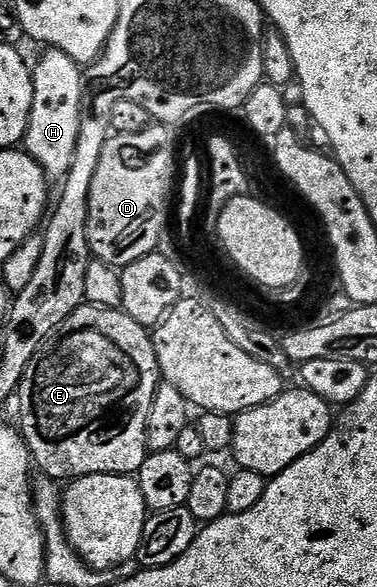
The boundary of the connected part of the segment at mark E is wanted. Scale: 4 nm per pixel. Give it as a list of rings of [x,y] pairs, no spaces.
[[[84,302],[76,312],[69,314],[69,318],[65,318],[65,322],[61,322],[61,326],[57,326],[53,330],[53,334],[49,334],[49,338],[45,338],[45,342],[37,350],[37,354],[33,354],[33,362],[29,362],[29,366],[25,366],[25,374],[19,383],[17,393],[19,423],[17,423],[17,428],[27,444],[34,467],[40,468],[47,475],[44,477],[55,482],[60,482],[59,480],[70,482],[81,476],[130,476],[138,473],[140,466],[149,454],[147,450],[149,406],[153,406],[153,394],[159,383],[161,383],[161,373],[152,333],[148,329],[142,328],[137,322],[133,322],[133,318],[129,318],[129,314],[125,311],[118,308],[102,308],[96,304]]]

